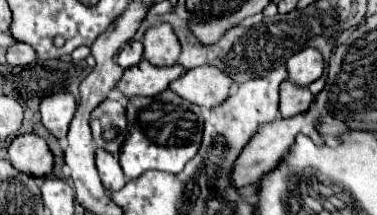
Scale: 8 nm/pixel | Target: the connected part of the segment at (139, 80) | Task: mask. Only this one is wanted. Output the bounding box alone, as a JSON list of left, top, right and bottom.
[117,60,185,96]

